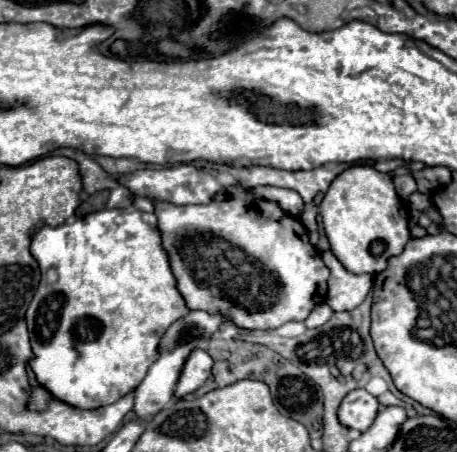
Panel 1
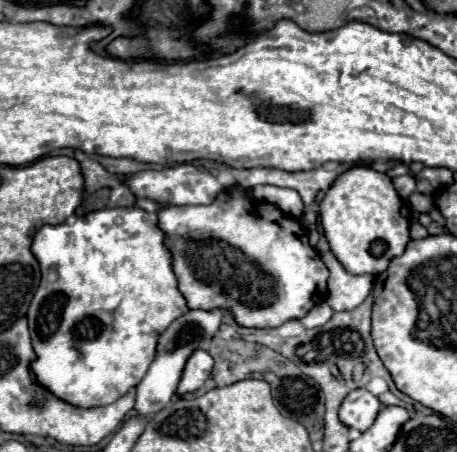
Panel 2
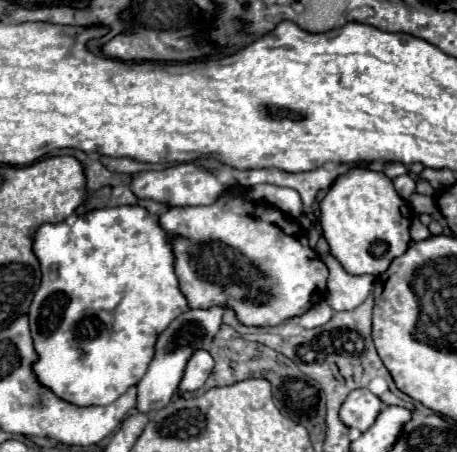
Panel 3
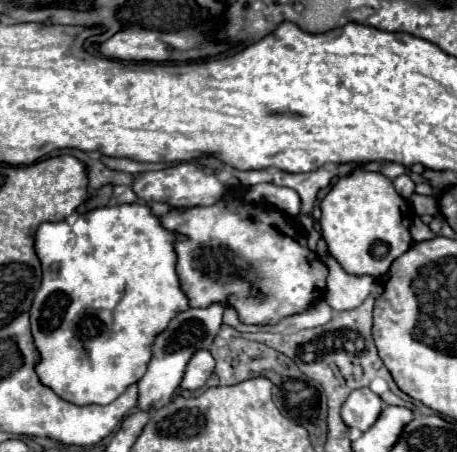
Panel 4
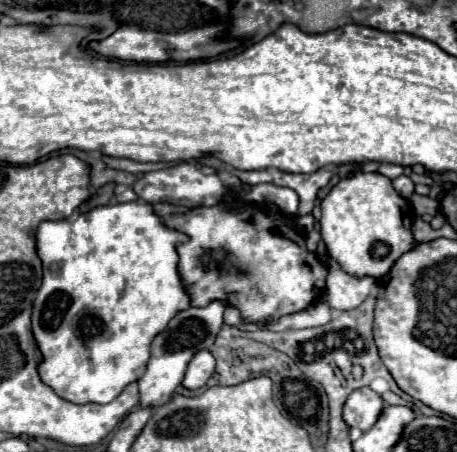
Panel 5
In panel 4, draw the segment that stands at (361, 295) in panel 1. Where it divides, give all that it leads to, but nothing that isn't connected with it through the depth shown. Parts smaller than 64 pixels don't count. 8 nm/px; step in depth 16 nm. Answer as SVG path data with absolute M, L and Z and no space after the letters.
M324 254L322 260L330 270L328 288L326 288L328 290L326 302L330 304L330 308L352 310L360 306L369 295L374 294L376 287L374 277L368 275L352 276L348 272L344 272L340 268L340 264L328 254Z

